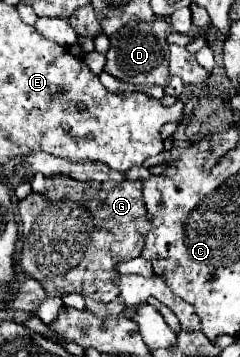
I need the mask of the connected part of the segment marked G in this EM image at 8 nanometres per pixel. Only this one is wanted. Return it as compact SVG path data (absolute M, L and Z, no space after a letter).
M48 176L46 192L30 192L18 204L18 212L22 218L22 254L18 266L30 278L38 280L48 296L64 296L64 294L82 294L90 296L98 302L112 302L118 296L118 286L114 278L118 276L116 264L126 262L130 258L140 256L144 246L144 236L150 230L150 214L146 214L146 206L142 202L142 182L126 180L126 182L78 182L68 176Z

